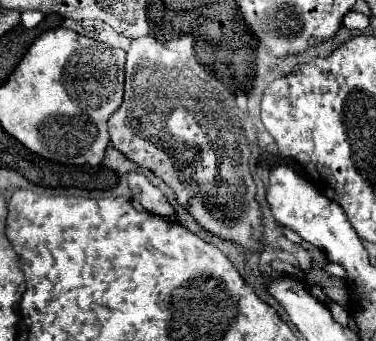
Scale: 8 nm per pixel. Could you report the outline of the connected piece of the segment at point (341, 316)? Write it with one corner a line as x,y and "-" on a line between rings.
327,301
327,307
329,307
329,311
331,311
331,315
333,315
333,319
335,319
337,323
347,325
349,313
347,313
347,309
345,309
343,305
339,305
339,303
335,303
335,301

